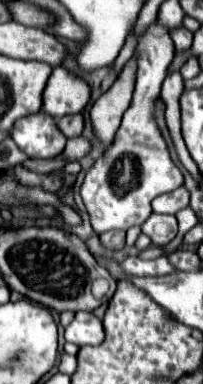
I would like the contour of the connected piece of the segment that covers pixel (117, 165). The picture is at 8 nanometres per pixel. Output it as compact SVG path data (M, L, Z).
M158 21L148 25L148 29L138 35L134 55L138 59L138 71L132 105L124 113L114 143L86 173L86 179L80 187L90 223L98 235L112 229L128 231L134 225L140 227L152 215L150 201L182 185L182 173L172 163L166 141L154 123L154 101L160 95L166 69L174 59L174 43L168 35L168 29L164 29L164 25L160 25Z

